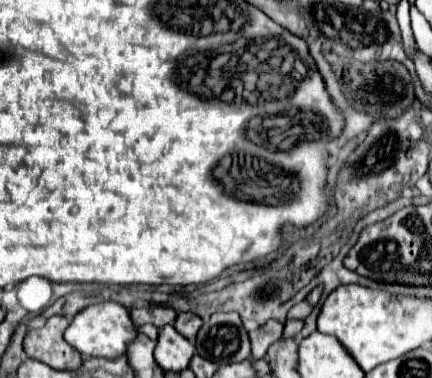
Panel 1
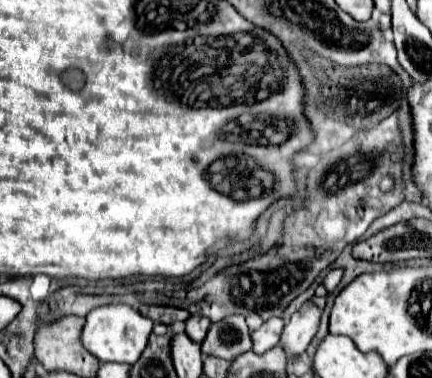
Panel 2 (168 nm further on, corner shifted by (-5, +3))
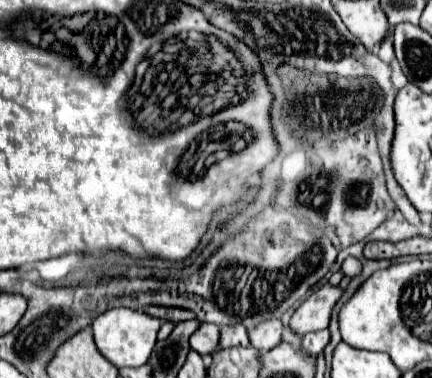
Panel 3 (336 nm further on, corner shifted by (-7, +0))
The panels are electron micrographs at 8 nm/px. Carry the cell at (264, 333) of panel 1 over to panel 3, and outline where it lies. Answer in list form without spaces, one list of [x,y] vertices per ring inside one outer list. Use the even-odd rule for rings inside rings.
[[[280,319],[262,321],[258,327],[250,331],[250,343],[260,351],[268,351],[276,347],[280,341],[282,341],[282,321]]]

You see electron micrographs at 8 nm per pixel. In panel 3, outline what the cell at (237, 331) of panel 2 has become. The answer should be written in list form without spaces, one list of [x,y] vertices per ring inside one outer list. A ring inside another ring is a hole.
[[[242,323],[236,325],[224,325],[220,331],[220,347],[248,347],[250,341],[246,337],[246,327]]]

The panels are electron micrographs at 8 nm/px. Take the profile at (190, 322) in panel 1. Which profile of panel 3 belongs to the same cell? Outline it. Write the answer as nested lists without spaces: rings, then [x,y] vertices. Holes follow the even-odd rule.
[[[202,323],[190,337],[190,347],[200,355],[212,355],[220,349],[220,327],[212,323]]]

